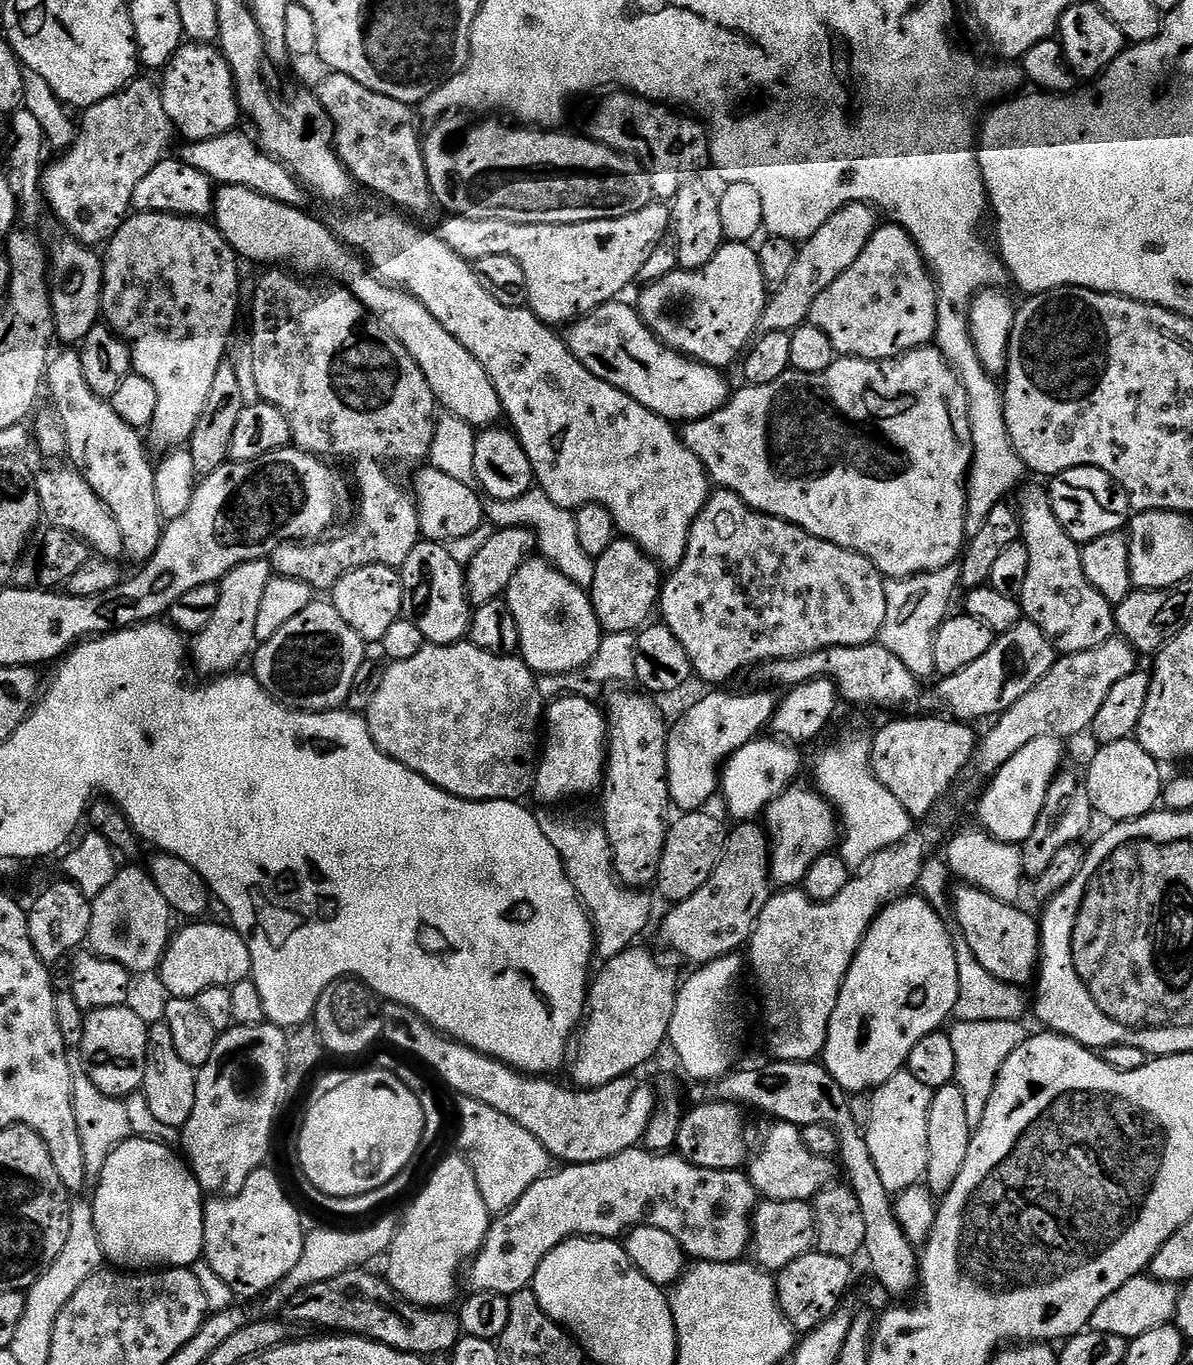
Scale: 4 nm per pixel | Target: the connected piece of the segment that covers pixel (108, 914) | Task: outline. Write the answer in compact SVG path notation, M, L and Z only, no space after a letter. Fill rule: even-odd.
M140 866L128 867L132 868L121 867L110 886L92 900L92 917L87 943L91 951L98 953L102 958L126 966L131 973L155 972L159 969L160 959L164 957L165 950L168 949L168 941L174 935L174 927L172 928L174 913L166 898L162 898L162 890L158 890L158 886L147 871Z

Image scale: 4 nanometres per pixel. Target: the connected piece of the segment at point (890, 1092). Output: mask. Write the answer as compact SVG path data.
M901 1070L871 1093L868 1124L864 1128L866 1146L874 1158L874 1167L882 1178L882 1186L893 1194L904 1192L921 1183L928 1175L928 1127L933 1089L922 1086L914 1074Z

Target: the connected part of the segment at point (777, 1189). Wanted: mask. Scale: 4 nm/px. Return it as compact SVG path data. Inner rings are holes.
M776 1122L771 1126L773 1128L764 1136L764 1145L761 1146L760 1153L757 1156L755 1153L747 1165L746 1175L749 1182L764 1200L815 1200L821 1190L829 1187L837 1179L837 1165L827 1156L815 1156L813 1152L806 1150L801 1125Z

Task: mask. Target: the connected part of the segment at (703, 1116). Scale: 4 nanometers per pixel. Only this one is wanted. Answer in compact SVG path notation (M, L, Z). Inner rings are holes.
M716 1100L712 1104L698 1104L689 1107L683 1113L683 1120L680 1123L680 1129L677 1134L675 1151L686 1162L694 1166L702 1166L706 1170L740 1170L745 1167L749 1159L748 1144L744 1141L744 1116L741 1105L727 1104L721 1100Z

